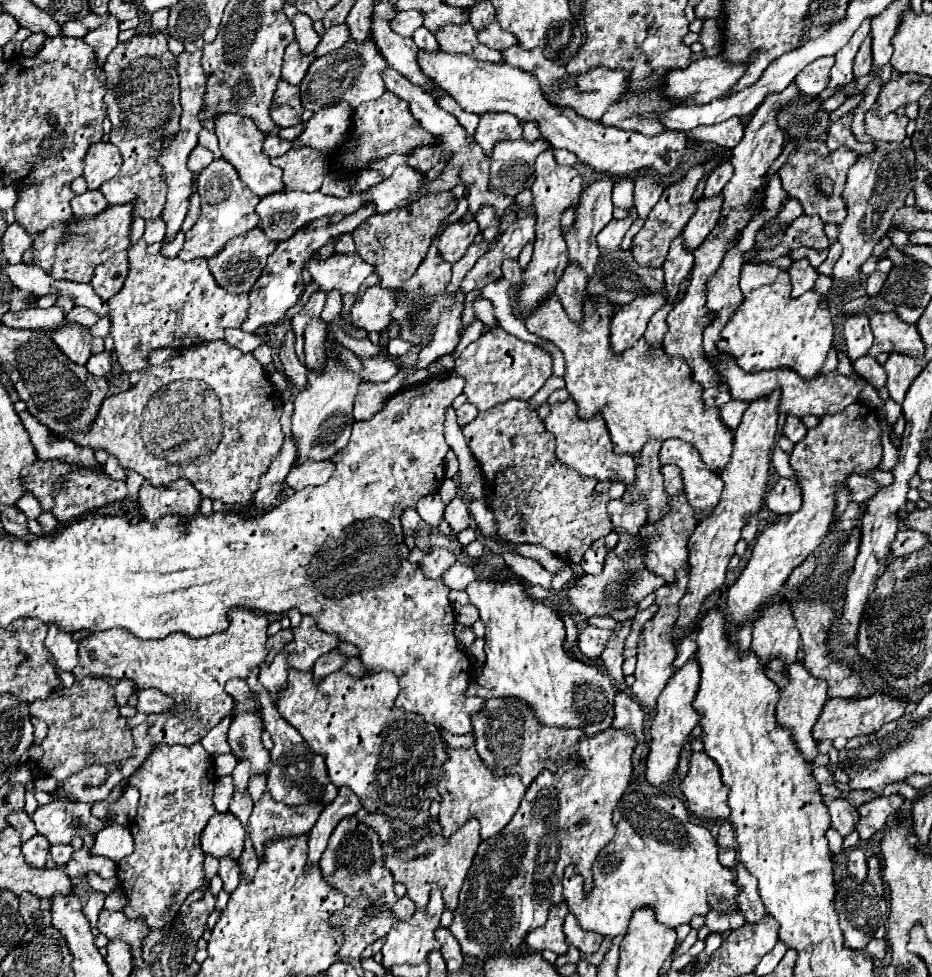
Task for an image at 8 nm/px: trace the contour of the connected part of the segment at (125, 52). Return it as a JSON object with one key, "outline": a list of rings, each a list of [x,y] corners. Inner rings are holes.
{"outline":[[[162,32],[138,34],[128,42],[118,44],[104,64],[108,74],[108,92],[104,104],[108,118],[112,120],[110,142],[122,152],[124,164],[116,178],[106,182],[100,192],[108,204],[136,204],[134,218],[154,220],[162,214],[166,200],[164,170],[156,162],[164,140],[178,130],[180,100],[178,100],[178,76],[176,56],[168,50],[166,36]]]}

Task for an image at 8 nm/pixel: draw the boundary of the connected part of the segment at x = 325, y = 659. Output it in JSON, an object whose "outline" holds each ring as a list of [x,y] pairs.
{"outline":[[[332,650],[332,652],[324,654],[324,656],[320,656],[316,660],[316,664],[314,664],[314,678],[320,680],[320,678],[332,674],[334,670],[340,670],[342,664],[344,664],[344,660],[348,660],[348,658],[344,654],[340,654],[338,650]]]}

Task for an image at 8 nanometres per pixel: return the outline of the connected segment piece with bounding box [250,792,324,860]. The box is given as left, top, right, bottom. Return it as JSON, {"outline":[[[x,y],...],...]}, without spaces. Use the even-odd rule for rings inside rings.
{"outline":[[[264,792],[264,796],[254,802],[254,812],[250,816],[250,838],[258,852],[258,858],[264,858],[264,848],[268,842],[310,832],[322,810],[324,804],[302,804],[288,808]]]}

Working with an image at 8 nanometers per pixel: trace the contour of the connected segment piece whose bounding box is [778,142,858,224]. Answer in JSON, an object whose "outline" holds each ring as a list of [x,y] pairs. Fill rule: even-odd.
{"outline":[[[822,142],[818,146],[818,150],[814,152],[792,152],[792,156],[788,156],[788,160],[784,162],[784,166],[778,170],[778,176],[782,180],[782,188],[790,198],[800,200],[804,214],[818,214],[824,222],[834,222],[840,224],[846,218],[846,206],[842,200],[842,188],[846,184],[846,174],[850,170],[850,166],[856,162],[858,154],[850,152],[850,148],[838,148],[836,152],[828,152],[826,142]],[[820,176],[828,176],[834,182],[834,192],[832,196],[824,196],[818,190],[818,178]]]}

